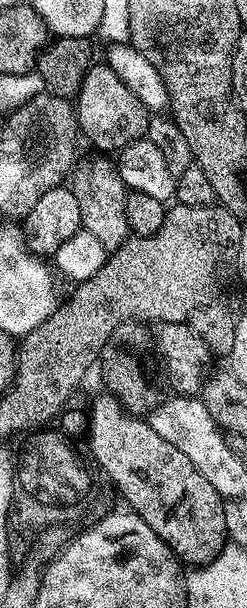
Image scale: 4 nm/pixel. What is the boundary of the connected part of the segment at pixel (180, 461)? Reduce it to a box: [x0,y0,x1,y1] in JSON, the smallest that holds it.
[86,395,229,567]

